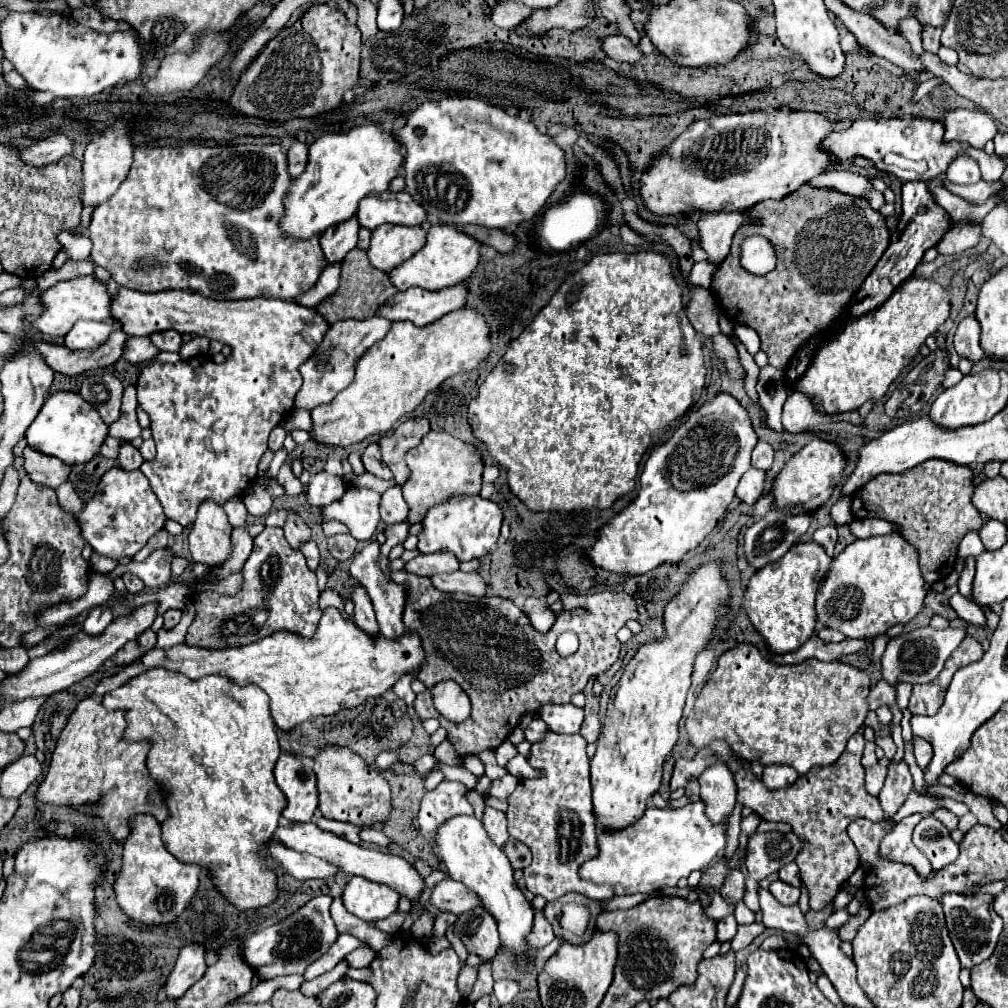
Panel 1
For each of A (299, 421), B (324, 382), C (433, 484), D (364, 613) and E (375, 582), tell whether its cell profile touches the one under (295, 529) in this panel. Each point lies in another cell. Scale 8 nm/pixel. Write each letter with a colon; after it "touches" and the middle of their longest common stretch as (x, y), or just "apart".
A: apart
B: apart
C: apart
D: apart
E: apart

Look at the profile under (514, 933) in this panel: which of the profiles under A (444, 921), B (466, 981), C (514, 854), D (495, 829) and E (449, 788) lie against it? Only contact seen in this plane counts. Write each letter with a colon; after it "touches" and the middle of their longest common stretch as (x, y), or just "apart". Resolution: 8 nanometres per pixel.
A: apart
B: apart
C: touches (507, 858)
D: touches (488, 836)
E: touches (446, 819)

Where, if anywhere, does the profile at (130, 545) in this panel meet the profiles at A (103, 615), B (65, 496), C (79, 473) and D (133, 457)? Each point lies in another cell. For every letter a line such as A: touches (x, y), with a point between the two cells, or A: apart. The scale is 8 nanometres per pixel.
A: apart
B: touches (80, 511)
C: touches (99, 482)
D: touches (126, 470)

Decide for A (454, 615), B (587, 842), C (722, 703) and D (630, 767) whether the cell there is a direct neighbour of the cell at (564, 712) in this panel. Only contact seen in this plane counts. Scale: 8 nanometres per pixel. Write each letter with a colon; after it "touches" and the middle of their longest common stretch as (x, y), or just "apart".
A: touches (539, 706)
B: touches (563, 733)
C: apart
D: apart

